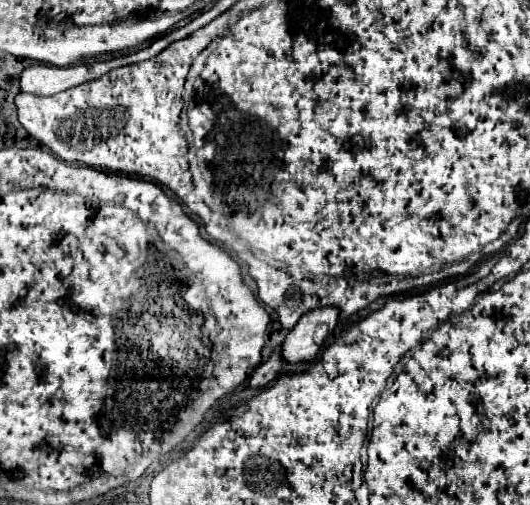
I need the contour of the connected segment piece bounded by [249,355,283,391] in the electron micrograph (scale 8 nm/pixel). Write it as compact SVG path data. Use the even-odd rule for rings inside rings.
M271 355L271 359L267 363L261 363L253 373L251 373L251 379L249 379L249 387L255 389L255 391L261 391L265 389L267 385L271 385L271 381L277 379L279 371L281 371L281 357L279 355Z

